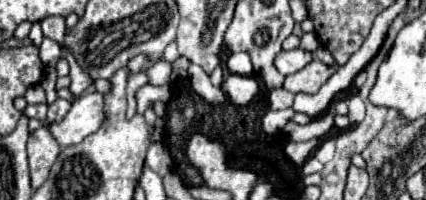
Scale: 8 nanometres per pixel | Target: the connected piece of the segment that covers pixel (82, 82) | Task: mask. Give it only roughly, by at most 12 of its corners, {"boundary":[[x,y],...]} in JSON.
{"boundary":[[67,50],[65,58],[70,63],[70,91],[82,95],[92,77],[82,71],[74,53]]}

